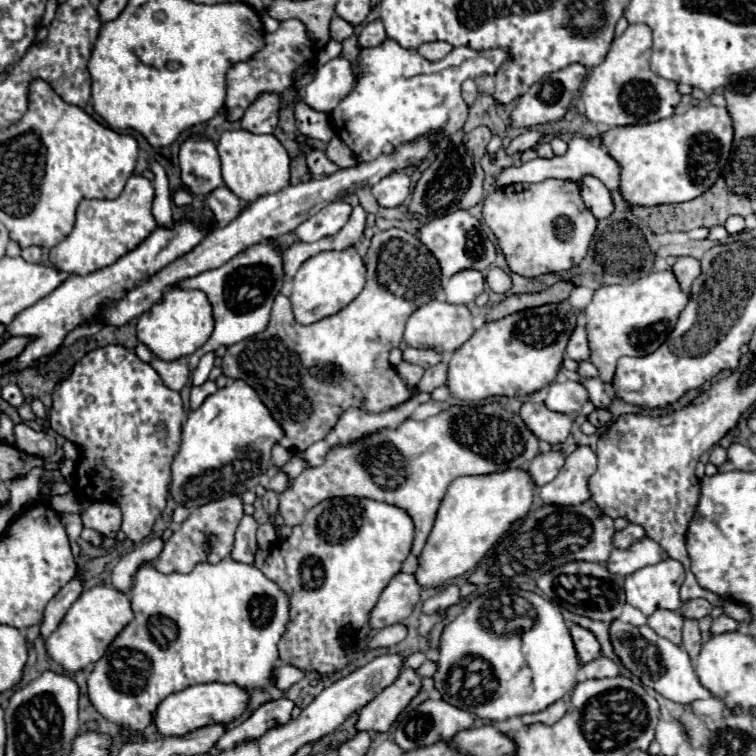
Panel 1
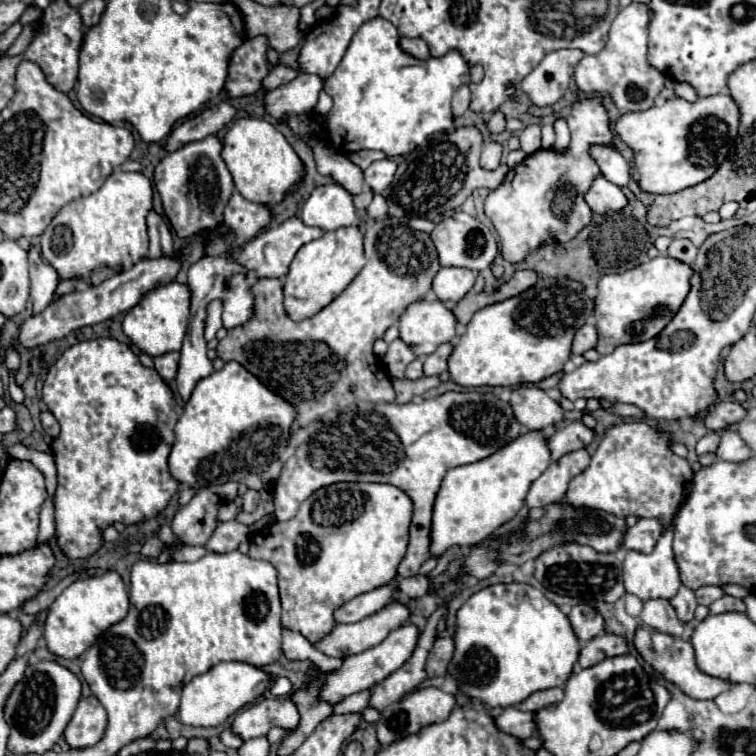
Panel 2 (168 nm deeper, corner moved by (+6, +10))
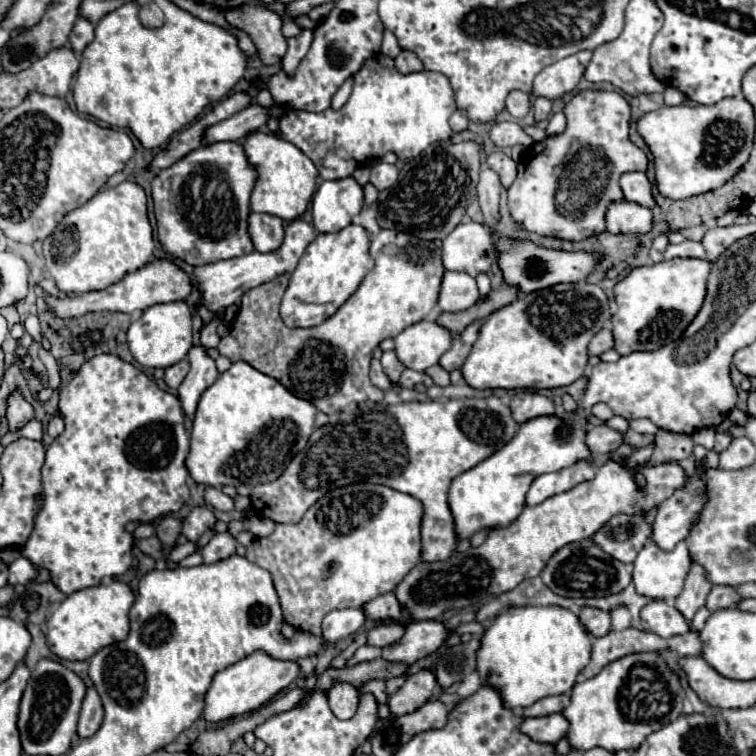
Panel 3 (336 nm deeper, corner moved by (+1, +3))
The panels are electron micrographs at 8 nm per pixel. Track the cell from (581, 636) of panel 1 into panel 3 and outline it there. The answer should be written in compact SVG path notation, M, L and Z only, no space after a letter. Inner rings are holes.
M583 607L579 621L587 629L587 633L593 637L603 637L611 629L611 615L607 611L601 611L595 607Z

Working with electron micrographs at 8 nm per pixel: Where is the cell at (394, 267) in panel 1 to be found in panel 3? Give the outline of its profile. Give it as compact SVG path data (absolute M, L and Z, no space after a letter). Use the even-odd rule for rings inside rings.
M383 229L371 239L371 259L375 267L367 273L359 289L337 309L335 315L331 315L321 325L315 325L311 329L289 329L281 315L279 315L279 303L283 293L287 291L289 277L277 277L275 281L269 281L267 285L259 285L255 289L249 289L239 305L239 313L231 325L231 331L227 337L221 339L217 351L225 355L231 361L247 361L257 371L277 379L289 393L293 393L299 399L311 401L317 411L323 411L325 415L333 415L347 407L349 403L361 403L361 401L383 401L383 391L375 387L369 381L369 363L371 353L379 343L387 337L399 335L405 327L421 321L437 303L441 277L445 273L441 263L441 249L433 241L423 241L415 235L397 231L397 229Z

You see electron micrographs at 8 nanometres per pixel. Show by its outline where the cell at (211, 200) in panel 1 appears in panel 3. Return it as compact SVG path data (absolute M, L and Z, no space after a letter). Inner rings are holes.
M251 213L247 219L247 231L253 239L255 251L267 253L277 249L283 241L283 221L267 213Z

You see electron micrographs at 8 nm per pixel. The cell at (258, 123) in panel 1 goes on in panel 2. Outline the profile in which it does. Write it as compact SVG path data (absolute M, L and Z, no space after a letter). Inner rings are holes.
M278 64L278 66L274 66L274 68L270 70L270 74L264 78L262 86L264 86L266 90L274 90L274 88L278 88L278 86L294 80L296 76L298 76L296 68L288 66L288 64Z

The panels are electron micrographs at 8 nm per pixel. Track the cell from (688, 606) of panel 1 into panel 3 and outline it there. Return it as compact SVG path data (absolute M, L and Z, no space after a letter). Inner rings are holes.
M715 585L715 587L711 589L711 593L707 595L707 605L705 605L705 607L707 607L709 611L719 611L719 609L735 607L739 601L741 601L741 597L737 595L735 589Z

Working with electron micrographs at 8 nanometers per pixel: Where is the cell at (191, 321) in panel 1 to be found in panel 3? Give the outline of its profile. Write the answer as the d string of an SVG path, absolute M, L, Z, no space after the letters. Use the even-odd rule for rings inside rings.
M173 301L163 305L151 305L137 317L129 331L127 331L127 343L133 357L143 367L169 367L179 363L187 357L187 351L191 349L191 329L193 329L193 315L185 301Z

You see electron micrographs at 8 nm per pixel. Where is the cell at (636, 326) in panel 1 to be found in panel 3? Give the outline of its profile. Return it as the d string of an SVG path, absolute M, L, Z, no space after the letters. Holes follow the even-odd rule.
M671 259L633 269L613 289L615 303L619 307L611 317L611 331L615 339L613 349L619 355L655 351L681 337L683 329L687 329L703 305L709 271L711 263L703 259Z

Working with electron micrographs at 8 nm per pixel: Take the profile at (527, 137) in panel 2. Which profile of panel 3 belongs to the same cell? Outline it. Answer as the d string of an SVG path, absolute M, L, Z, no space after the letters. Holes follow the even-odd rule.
M537 97L535 105L533 105L533 111L535 111L535 121L547 119L549 113L551 113L551 101L547 101L545 97Z

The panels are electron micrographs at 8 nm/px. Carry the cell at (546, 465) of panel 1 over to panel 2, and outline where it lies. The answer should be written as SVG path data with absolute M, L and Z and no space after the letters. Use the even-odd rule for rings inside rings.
M580 420L578 422L570 422L568 426L564 426L562 430L554 432L548 442L550 442L550 452L552 452L552 460L558 460L560 456L580 450L584 446L588 446L594 440L594 430L584 426Z

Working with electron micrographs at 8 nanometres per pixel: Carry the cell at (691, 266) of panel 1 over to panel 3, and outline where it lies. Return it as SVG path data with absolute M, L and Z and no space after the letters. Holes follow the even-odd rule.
M683 241L679 245L667 245L665 249L665 259L675 259L675 257L693 257L693 259L705 259L705 249L697 241Z

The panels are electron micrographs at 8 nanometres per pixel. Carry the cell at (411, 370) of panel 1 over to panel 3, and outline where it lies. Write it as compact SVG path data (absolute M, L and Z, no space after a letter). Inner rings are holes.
M405 369L403 371L403 375L401 375L401 379L399 379L399 385L401 387L415 387L417 383L423 383L425 387L431 387L433 385L433 381L431 381L431 377L429 375L425 375L425 373L421 373L421 371L413 371L413 369Z

